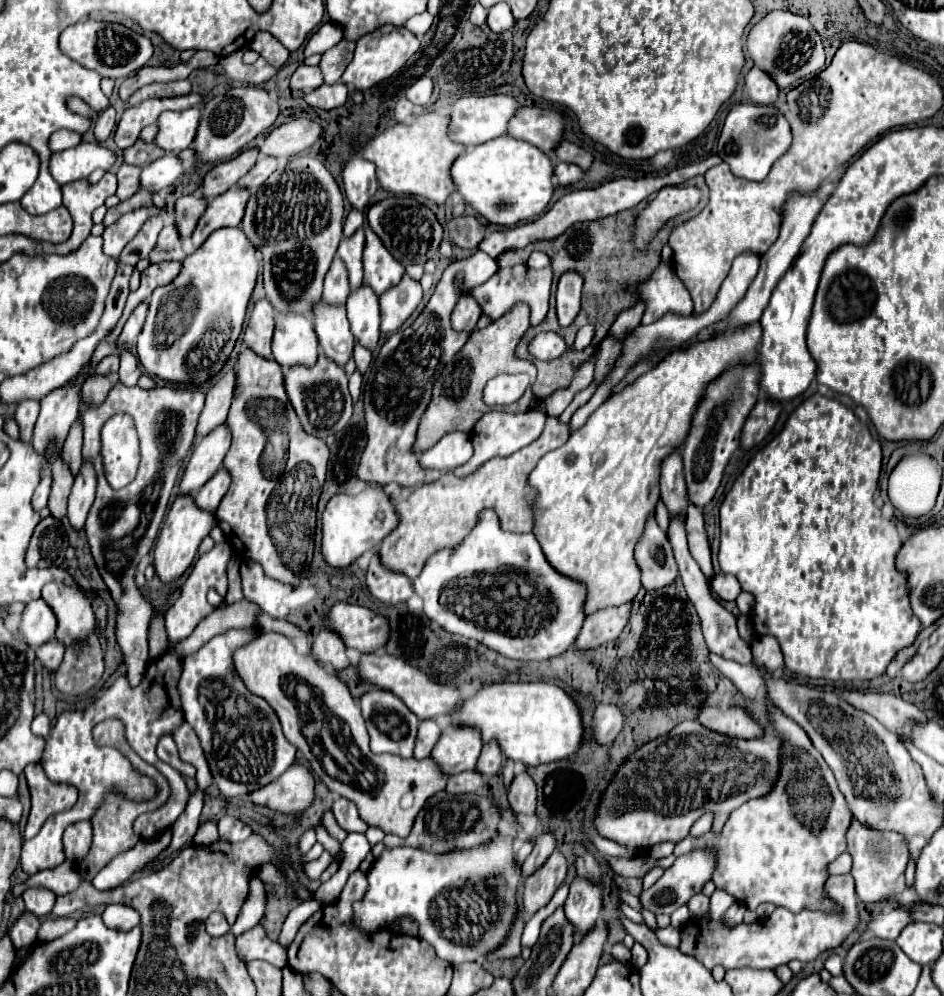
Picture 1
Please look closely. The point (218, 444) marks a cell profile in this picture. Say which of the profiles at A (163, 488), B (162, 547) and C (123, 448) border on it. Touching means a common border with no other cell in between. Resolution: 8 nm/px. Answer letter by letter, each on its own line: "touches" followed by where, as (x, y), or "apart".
A: touches (187, 458)
B: touches (186, 493)
C: apart

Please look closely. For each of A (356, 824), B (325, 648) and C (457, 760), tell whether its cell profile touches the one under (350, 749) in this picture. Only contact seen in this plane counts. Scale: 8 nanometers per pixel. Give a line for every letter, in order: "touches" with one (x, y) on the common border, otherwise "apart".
A: touches (356, 808)
B: touches (317, 660)
C: touches (439, 766)

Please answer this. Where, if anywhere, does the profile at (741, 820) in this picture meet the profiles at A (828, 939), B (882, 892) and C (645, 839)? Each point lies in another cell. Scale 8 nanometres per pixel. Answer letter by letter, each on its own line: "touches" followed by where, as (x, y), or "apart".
A: touches (814, 909)
B: touches (845, 834)
C: touches (776, 775)

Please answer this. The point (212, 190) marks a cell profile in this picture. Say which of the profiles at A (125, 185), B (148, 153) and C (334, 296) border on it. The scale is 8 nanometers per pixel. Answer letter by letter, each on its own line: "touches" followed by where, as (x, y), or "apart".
A: apart
B: apart
C: apart

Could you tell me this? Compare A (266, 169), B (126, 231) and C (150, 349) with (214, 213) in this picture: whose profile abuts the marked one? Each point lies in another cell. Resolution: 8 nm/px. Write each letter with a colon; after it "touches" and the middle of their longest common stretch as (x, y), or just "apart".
A: touches (244, 187)
B: apart
C: touches (214, 231)

